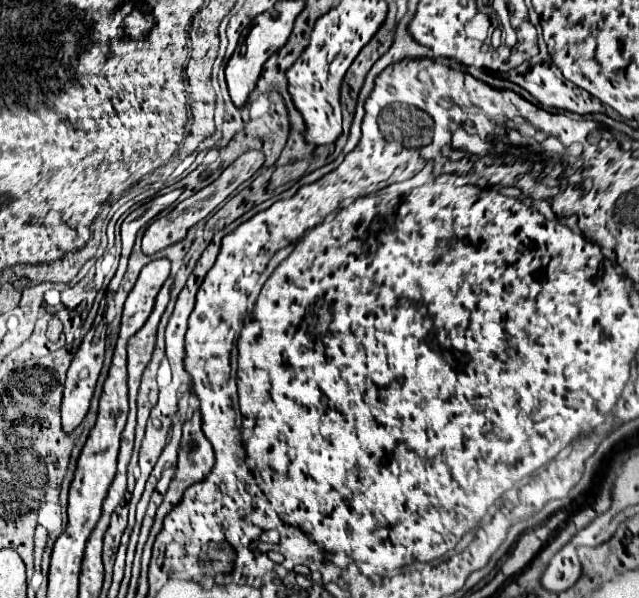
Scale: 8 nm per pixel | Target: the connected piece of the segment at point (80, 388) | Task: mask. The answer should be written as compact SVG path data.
M97 316L93 328L87 332L83 338L77 354L73 356L73 362L67 370L67 380L65 380L65 390L63 390L63 404L61 404L61 418L63 418L63 430L69 434L73 432L85 418L89 410L89 402L93 398L95 382L99 378L101 366L103 366L103 352L105 352L105 320L103 316Z

